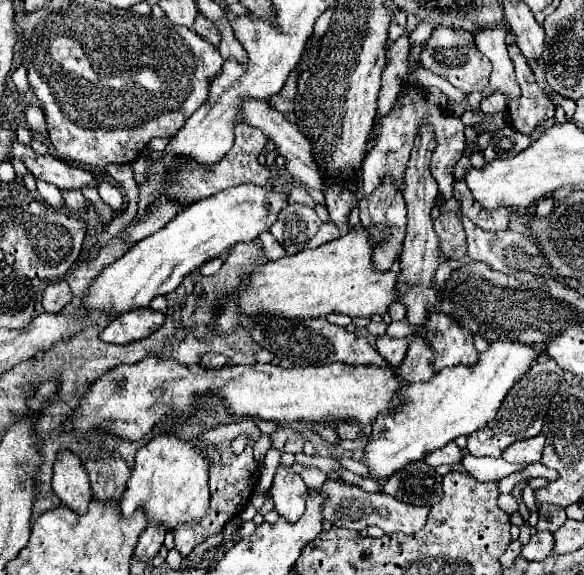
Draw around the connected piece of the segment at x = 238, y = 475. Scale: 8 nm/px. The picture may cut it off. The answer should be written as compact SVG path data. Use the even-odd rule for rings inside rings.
M241 419L241 421L235 421L235 423L229 423L229 425L219 425L215 429L209 429L209 431L203 431L199 435L199 449L203 451L203 445L205 447L213 447L217 449L219 453L219 463L211 463L209 467L209 489L211 489L211 507L209 507L209 513L207 517L203 517L203 521L195 521L195 525L187 525L187 529L175 529L175 549L183 555L189 555L197 545L201 545L203 541L207 541L209 537L221 533L221 529L225 527L227 521L235 519L241 509L245 509L245 505L249 503L253 491L255 491L255 483L257 483L257 475L259 475L259 465L255 463L253 459L253 443L261 437L261 431L257 427L257 423L253 419ZM239 433L249 433L249 443L245 447L245 451L241 455L235 455L231 451L231 441L239 435Z

